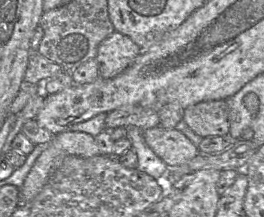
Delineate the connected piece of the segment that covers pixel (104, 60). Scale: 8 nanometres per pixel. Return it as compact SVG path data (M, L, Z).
M117 31L98 46L95 60L100 77L111 79L124 72L142 52L128 36Z

